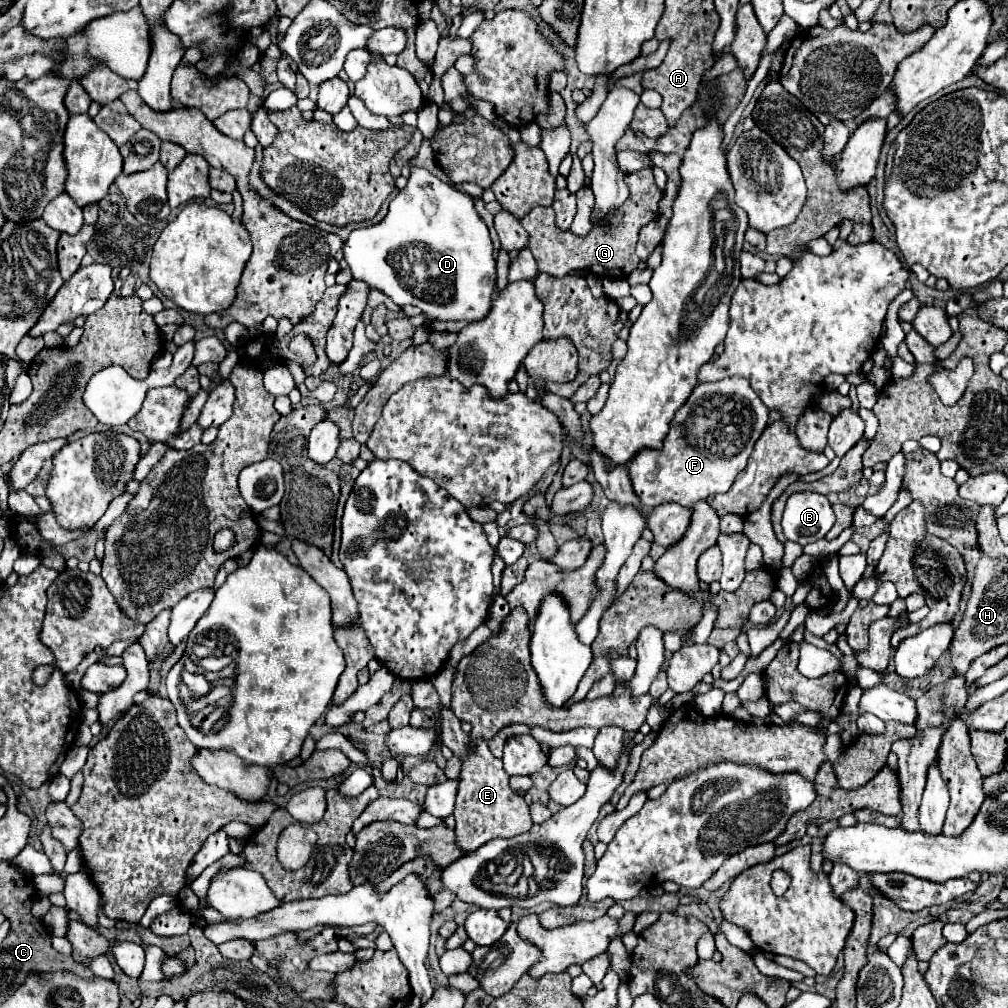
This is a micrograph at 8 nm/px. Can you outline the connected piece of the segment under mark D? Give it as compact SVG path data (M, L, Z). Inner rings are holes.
M410 167L406 187L390 201L386 217L378 225L354 229L344 243L344 259L352 269L354 279L364 281L370 289L378 289L388 295L398 307L416 305L422 313L440 321L480 321L486 317L492 305L492 293L496 291L496 261L492 253L492 241L486 223L480 219L474 199L468 193L458 191L450 183L440 181L422 167ZM416 265L426 265L426 273L420 277Z

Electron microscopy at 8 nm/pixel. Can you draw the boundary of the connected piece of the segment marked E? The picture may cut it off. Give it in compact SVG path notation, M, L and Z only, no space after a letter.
M446 707L440 711L442 721L442 743L462 759L460 769L460 781L458 781L458 793L456 793L456 807L454 807L454 819L456 819L456 843L462 851L474 851L480 845L488 843L496 837L516 837L520 833L526 833L532 827L530 809L524 801L524 797L518 797L512 793L508 779L510 775L502 767L502 759L496 759L486 741L474 741L460 729L460 719Z

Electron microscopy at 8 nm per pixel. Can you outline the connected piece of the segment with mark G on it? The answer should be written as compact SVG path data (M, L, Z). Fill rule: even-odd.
M652 169L626 175L624 181L630 189L630 197L626 199L626 203L612 217L596 223L586 237L578 237L572 231L558 229L552 207L536 207L522 219L522 227L530 233L530 251L542 273L548 273L552 277L564 277L572 269L584 269L600 277L626 279L636 269L640 261L634 253L638 233L646 223L658 217L658 201L662 197L662 191L654 183Z

